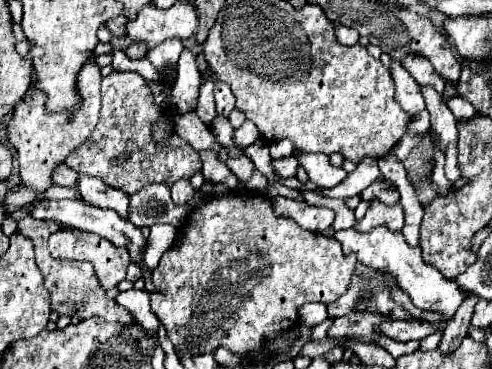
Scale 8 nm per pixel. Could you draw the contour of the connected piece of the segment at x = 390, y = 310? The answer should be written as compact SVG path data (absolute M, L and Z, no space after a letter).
M360 260L356 262L356 270L352 274L352 282L348 284L348 292L342 294L336 302L328 304L328 318L340 318L340 316L346 316L350 312L374 312L374 314L386 314L394 320L422 320L422 318L416 318L412 316L408 310L404 310L390 294L390 288L396 288L398 282L396 282L396 276L388 274L388 272L382 272L378 268L370 268L366 264L362 264Z

